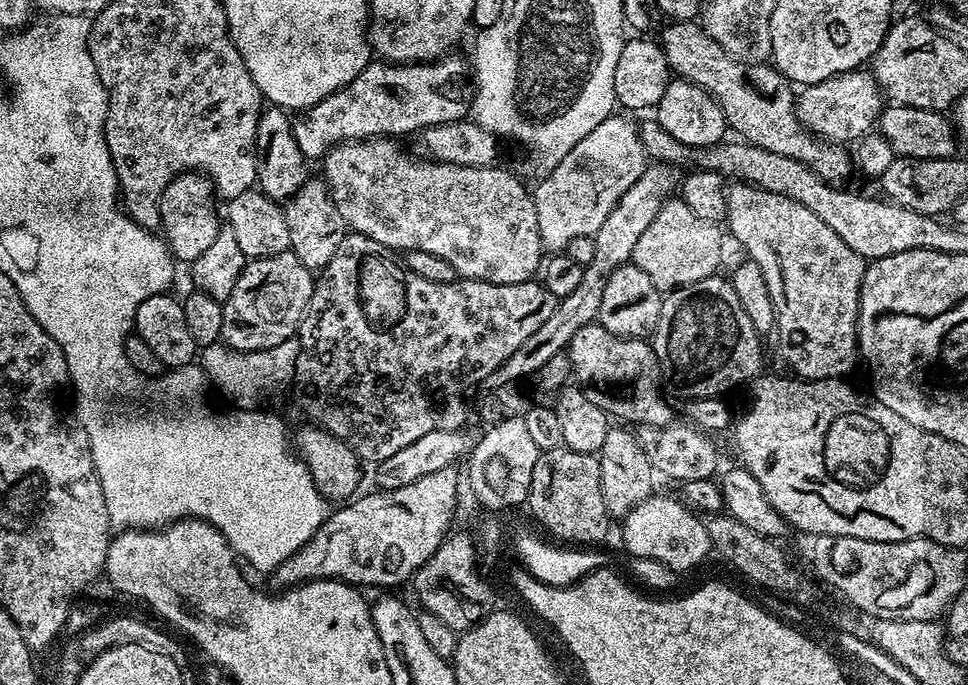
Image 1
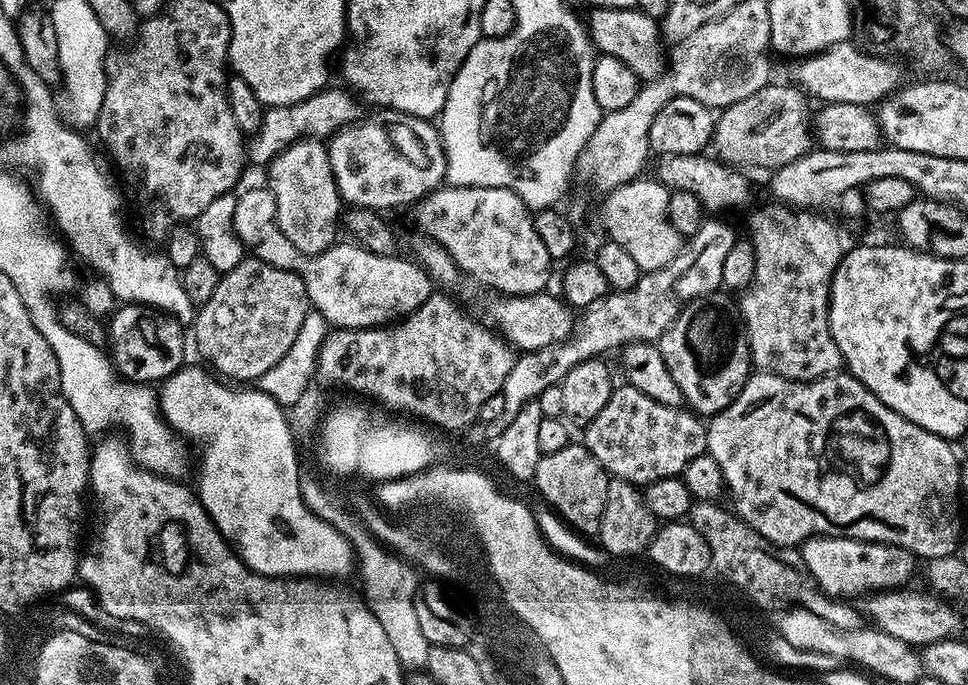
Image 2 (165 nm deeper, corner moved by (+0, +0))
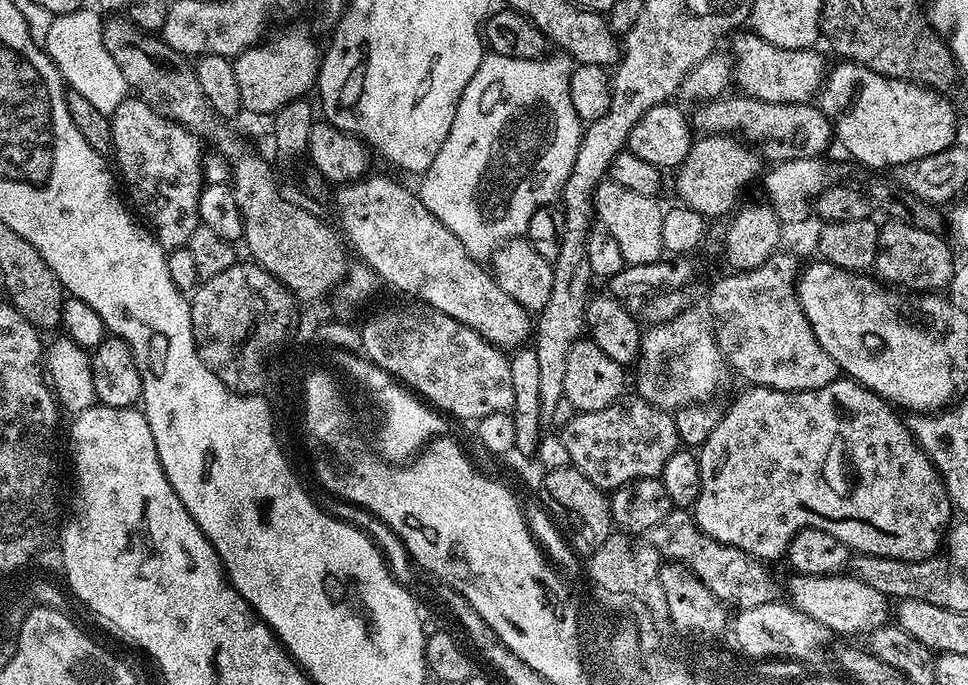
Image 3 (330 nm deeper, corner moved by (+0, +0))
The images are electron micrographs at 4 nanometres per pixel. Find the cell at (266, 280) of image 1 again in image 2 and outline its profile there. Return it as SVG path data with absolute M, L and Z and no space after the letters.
M246 258L234 270L223 273L218 282L218 290L210 294L206 303L199 305L190 328L190 336L196 339L196 348L209 369L215 370L221 377L232 380L252 380L259 382L272 366L281 361L290 350L302 330L303 319L310 309L306 294L306 280L301 273L278 270L266 262L255 258Z

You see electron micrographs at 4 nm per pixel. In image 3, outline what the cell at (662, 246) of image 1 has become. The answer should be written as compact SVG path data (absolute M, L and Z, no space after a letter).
M611 182L596 187L595 215L602 227L614 234L614 242L618 242L618 250L622 250L625 265L649 264L665 255L662 246L664 208L660 202L657 197L637 194L635 190L626 190L626 186L618 186Z

